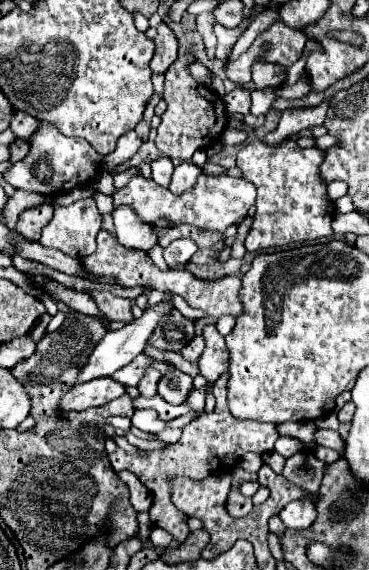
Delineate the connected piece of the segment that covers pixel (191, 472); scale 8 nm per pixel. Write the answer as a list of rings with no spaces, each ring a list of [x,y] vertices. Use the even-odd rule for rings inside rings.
[[[223,372],[219,376],[219,380],[211,386],[213,396],[217,398],[215,410],[211,414],[203,414],[203,416],[191,420],[183,428],[183,434],[175,444],[171,444],[163,450],[153,450],[153,452],[145,452],[145,454],[137,456],[137,454],[129,454],[129,452],[121,450],[113,440],[105,442],[105,454],[111,462],[111,466],[117,472],[119,470],[131,470],[153,494],[153,504],[149,508],[151,522],[155,526],[167,530],[177,542],[183,542],[189,536],[189,526],[187,526],[189,516],[171,504],[171,500],[169,500],[171,486],[167,484],[167,480],[171,476],[185,476],[185,478],[193,478],[193,480],[203,480],[205,476],[213,474],[219,468],[227,466],[233,468],[247,452],[255,452],[255,454],[271,452],[275,440],[279,438],[275,424],[261,424],[261,422],[253,422],[253,420],[235,420],[229,414],[227,394],[225,394],[227,380],[229,380],[229,372]]]

